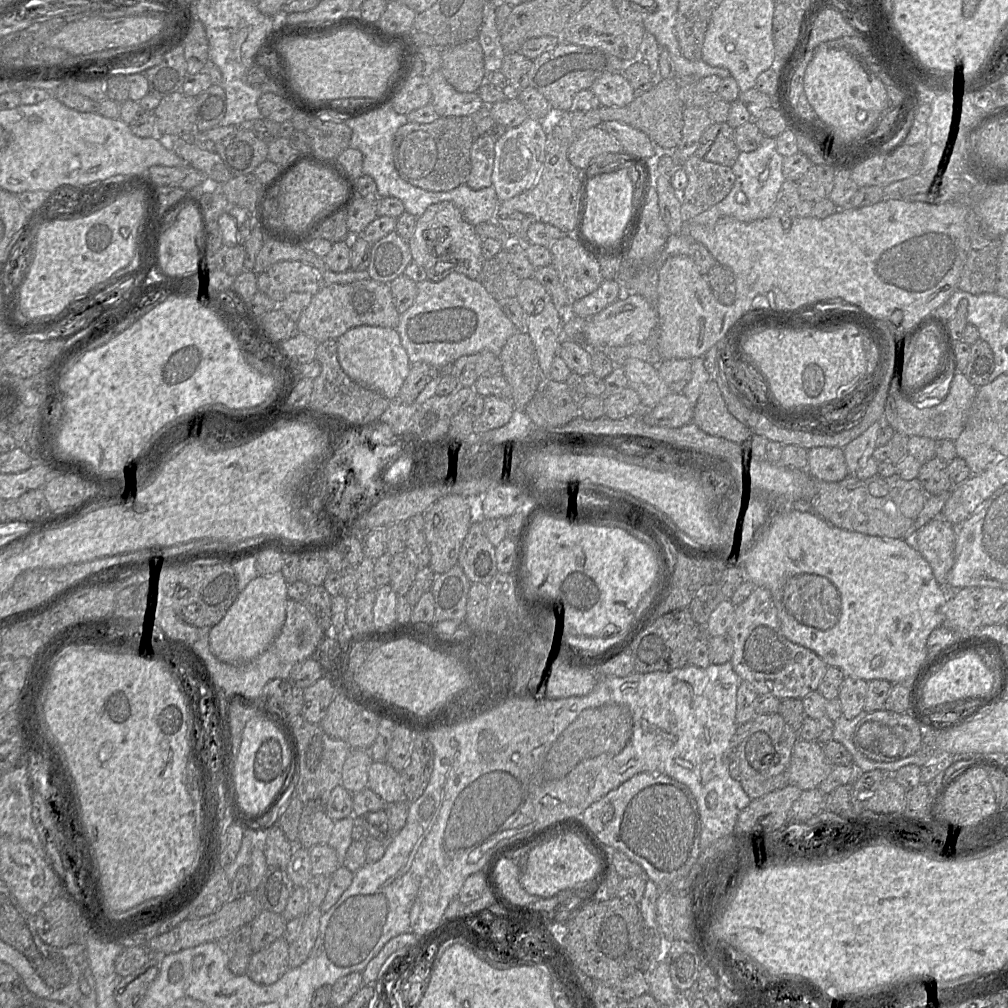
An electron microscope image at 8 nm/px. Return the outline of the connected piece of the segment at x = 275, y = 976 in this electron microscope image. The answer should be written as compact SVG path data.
M280 937L268 947L253 952L246 974L259 985L268 986L278 981L288 969L289 943Z

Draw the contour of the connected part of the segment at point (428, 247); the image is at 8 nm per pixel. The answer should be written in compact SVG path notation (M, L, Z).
M443 201L428 206L423 215L417 217L408 244L413 261L425 270L429 280L439 282L451 272L477 280L485 262L481 251L482 239L456 205Z

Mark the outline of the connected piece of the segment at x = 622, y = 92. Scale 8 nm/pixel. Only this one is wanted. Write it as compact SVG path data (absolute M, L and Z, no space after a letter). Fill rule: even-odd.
M623 72L604 74L593 83L591 89L600 104L606 107L624 107L636 97Z

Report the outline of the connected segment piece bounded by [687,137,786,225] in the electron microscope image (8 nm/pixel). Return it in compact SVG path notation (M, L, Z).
M764 137L761 145L751 152L740 152L732 170L735 183L729 194L708 210L690 220L701 225L714 225L721 217L733 217L737 220L750 222L763 219L772 214L778 192L784 183L784 157L777 151L776 139Z

